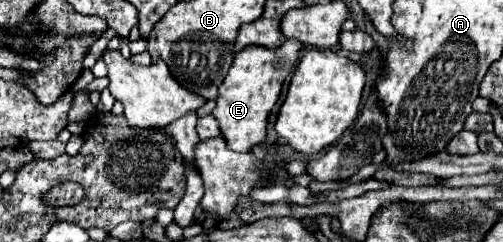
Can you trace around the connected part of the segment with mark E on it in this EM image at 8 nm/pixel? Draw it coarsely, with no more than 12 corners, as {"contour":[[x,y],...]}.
{"contour":[[302,44],[246,46],[220,84],[228,148],[264,142]]}

